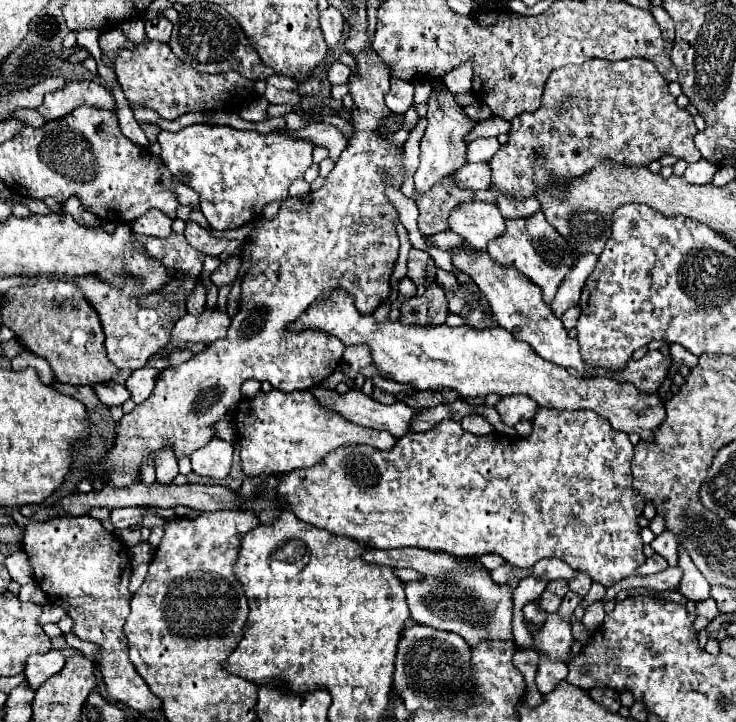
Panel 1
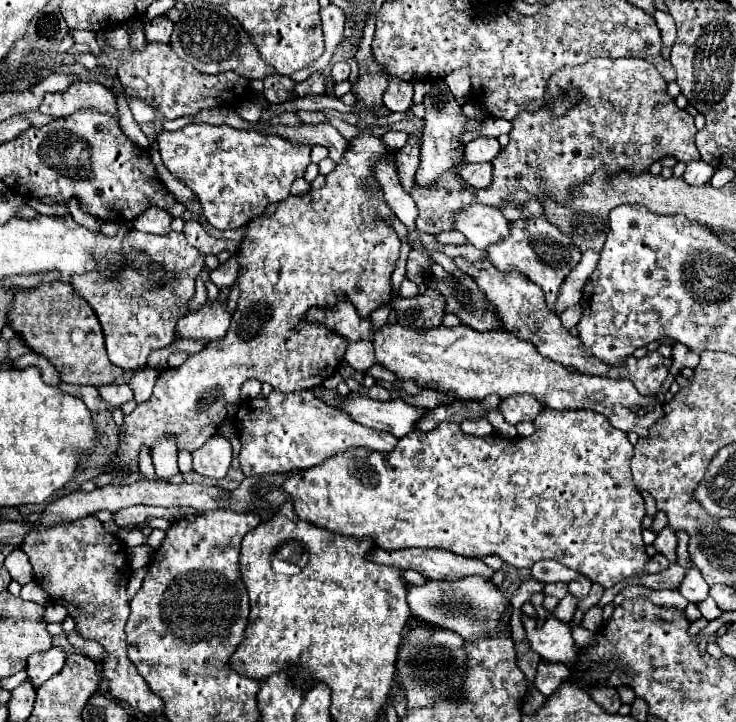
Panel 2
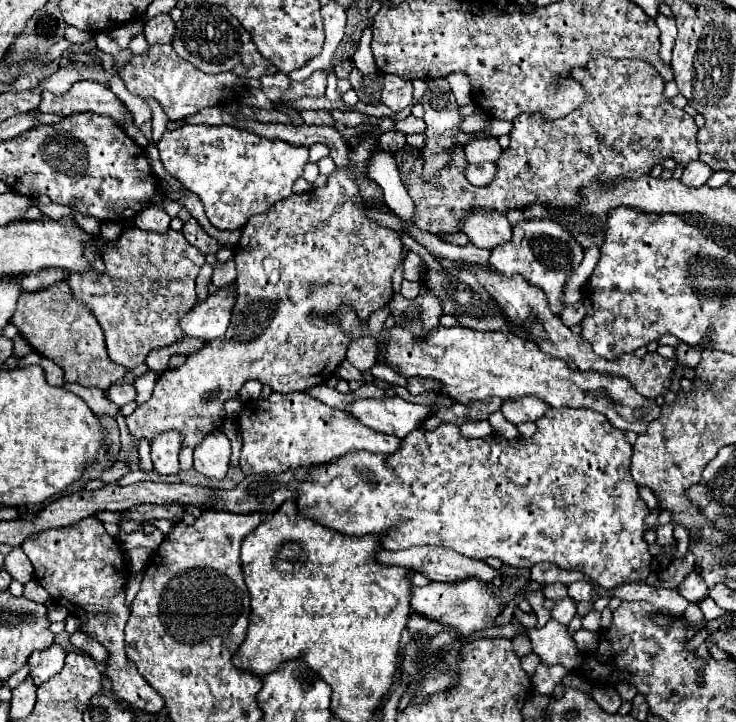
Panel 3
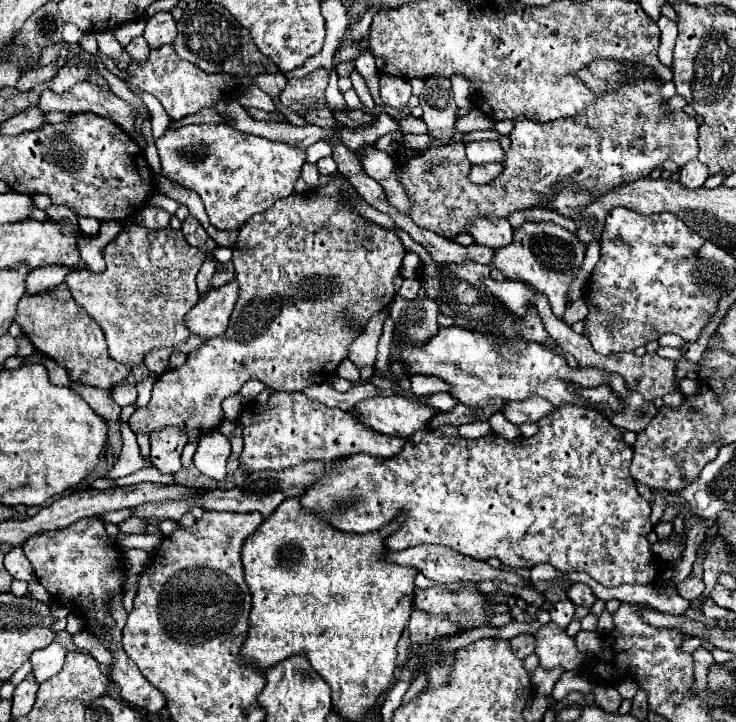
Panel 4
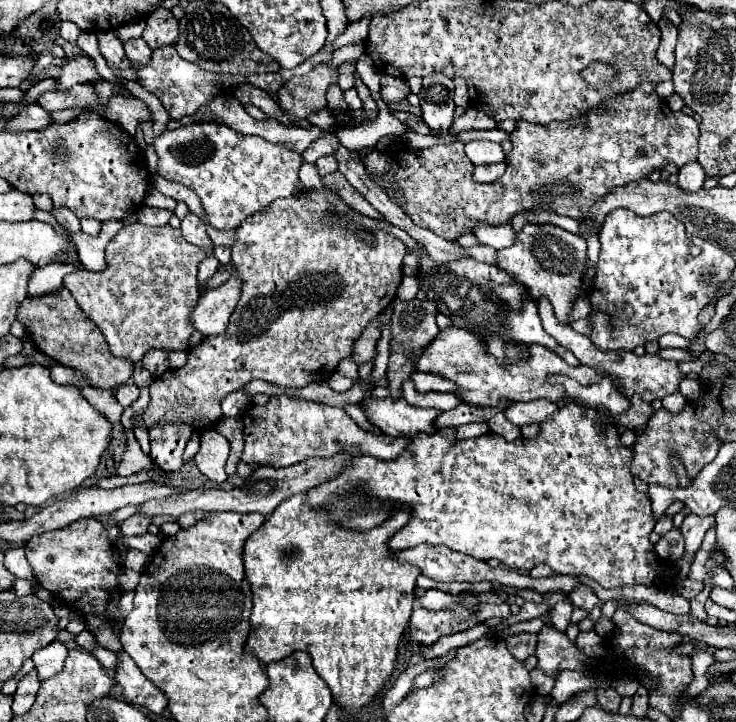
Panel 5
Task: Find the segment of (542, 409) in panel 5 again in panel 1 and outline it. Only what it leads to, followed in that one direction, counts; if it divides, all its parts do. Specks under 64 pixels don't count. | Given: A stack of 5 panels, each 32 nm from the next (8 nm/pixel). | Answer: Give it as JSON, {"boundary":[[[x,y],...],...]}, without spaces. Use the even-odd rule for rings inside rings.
{"boundary":[[[510,396],[510,398],[500,398],[496,404],[498,414],[502,416],[504,424],[514,426],[522,420],[534,420],[538,412],[538,404],[530,396]]]}

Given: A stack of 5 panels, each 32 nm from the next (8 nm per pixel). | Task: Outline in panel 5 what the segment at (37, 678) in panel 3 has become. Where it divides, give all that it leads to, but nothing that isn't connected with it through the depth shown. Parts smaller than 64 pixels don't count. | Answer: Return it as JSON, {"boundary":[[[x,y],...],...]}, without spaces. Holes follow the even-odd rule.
{"boundary":[[[54,640],[52,644],[36,650],[32,654],[32,660],[34,660],[34,666],[38,670],[38,678],[46,680],[46,678],[58,674],[64,668],[66,654],[68,654],[68,648],[58,640]]]}

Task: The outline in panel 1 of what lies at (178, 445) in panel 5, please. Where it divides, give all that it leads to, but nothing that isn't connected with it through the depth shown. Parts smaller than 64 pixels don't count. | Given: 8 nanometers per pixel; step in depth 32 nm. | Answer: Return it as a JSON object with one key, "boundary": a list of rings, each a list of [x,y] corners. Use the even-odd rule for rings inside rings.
{"boundary":[[[164,444],[164,448],[160,448],[160,454],[156,454],[156,480],[170,484],[172,478],[178,474],[178,462],[176,456],[172,454],[172,448],[168,448],[168,444]]]}

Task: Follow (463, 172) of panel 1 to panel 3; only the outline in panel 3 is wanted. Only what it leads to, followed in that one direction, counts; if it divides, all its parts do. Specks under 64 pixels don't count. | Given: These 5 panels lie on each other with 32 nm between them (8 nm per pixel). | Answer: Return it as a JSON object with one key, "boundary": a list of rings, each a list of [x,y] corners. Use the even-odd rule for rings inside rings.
{"boundary":[[[492,162],[470,164],[464,174],[466,174],[466,178],[468,178],[470,184],[474,184],[474,186],[486,186],[496,176],[496,164],[492,164]]]}

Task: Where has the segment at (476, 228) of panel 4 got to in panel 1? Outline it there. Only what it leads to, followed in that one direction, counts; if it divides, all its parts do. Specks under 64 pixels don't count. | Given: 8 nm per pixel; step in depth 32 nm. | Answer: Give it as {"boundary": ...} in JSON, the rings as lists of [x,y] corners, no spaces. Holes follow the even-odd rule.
{"boundary":[[[468,202],[468,204],[462,204],[460,208],[456,208],[450,216],[450,230],[458,232],[460,236],[466,238],[468,244],[472,244],[476,250],[486,250],[486,246],[500,238],[500,234],[506,232],[506,220],[500,216],[500,210],[494,206],[494,204],[488,204],[488,202]]]}

